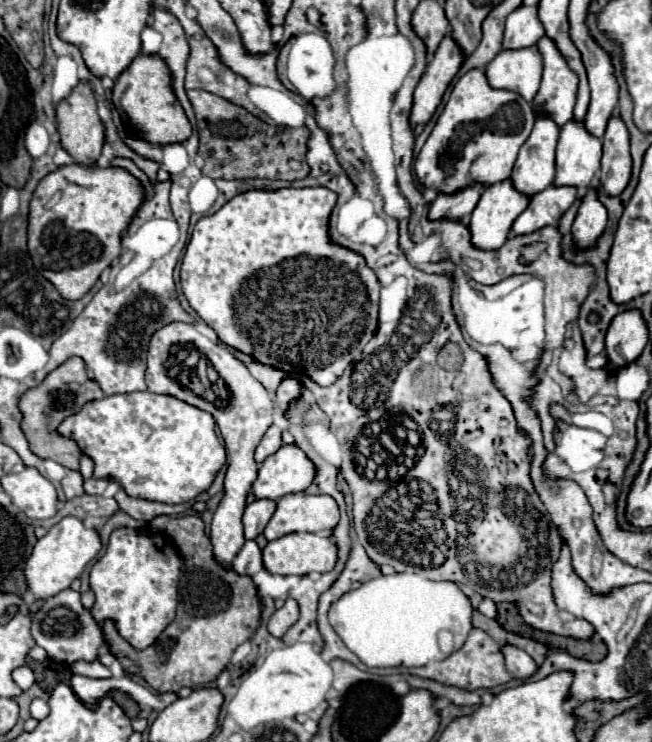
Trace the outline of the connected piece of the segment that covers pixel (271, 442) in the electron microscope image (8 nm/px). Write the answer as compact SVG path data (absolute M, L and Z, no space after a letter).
M270 425L268 431L264 433L258 449L256 449L256 461L262 463L268 455L276 453L280 447L282 447L282 441L280 441L280 435L282 435L282 429L278 425Z

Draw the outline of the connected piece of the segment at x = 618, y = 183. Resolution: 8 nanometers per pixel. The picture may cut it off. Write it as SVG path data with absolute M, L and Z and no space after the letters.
M618 113L608 121L606 133L602 137L602 175L600 183L610 195L620 195L632 177L632 157L630 157L630 133L626 123Z

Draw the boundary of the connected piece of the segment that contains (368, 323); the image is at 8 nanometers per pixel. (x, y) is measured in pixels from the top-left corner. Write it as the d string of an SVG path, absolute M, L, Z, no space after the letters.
M282 187L282 189L274 189L274 191L252 189L246 193L238 193L220 211L216 211L214 215L202 217L196 223L196 227L192 231L192 239L186 247L186 255L182 259L182 269L180 269L182 293L186 295L190 307L218 333L220 341L224 341L226 345L250 355L254 361L258 361L262 365L280 369L286 375L292 375L292 377L308 375L318 385L332 385L334 381L338 381L340 375L344 373L344 369L350 363L360 359L362 349L374 337L376 327L378 327L380 281L378 281L376 273L366 265L362 253L348 249L344 245L338 245L330 239L330 231L328 231L330 219L328 217L336 205L336 199L338 199L338 195L334 195L334 191L330 191L326 187L302 187L302 189Z

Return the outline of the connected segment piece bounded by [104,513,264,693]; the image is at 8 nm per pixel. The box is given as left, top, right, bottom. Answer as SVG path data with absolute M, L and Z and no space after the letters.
M158 515L148 523L150 531L166 533L174 539L178 553L184 561L180 573L180 601L176 619L148 649L134 649L116 629L112 619L106 619L104 631L110 639L110 653L118 657L128 675L140 675L150 687L160 693L178 691L182 687L200 689L212 683L230 663L238 645L248 641L260 627L262 599L248 575L238 575L232 567L224 567L212 555L210 537L204 531L202 517L170 517Z

